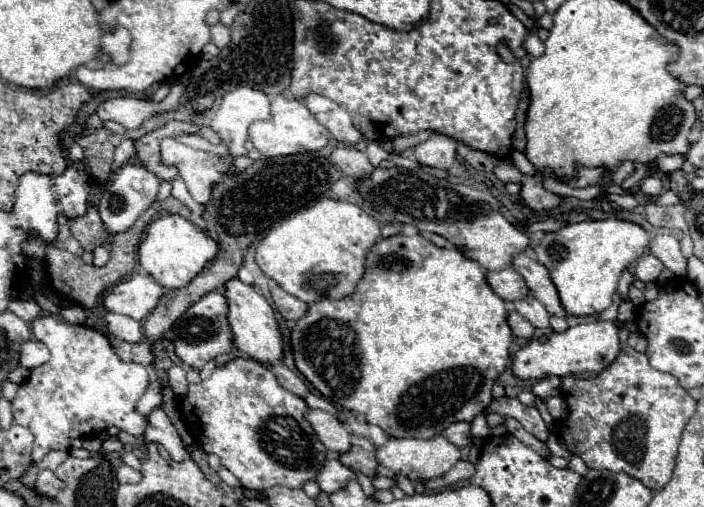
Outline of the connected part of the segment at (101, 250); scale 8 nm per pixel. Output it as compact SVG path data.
M101 243L93 249L93 265L95 267L103 267L109 261L111 255L111 243Z

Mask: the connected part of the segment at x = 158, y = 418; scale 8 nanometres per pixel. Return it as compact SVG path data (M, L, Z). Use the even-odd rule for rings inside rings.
M155 407L149 415L147 415L147 429L145 429L145 441L147 443L159 443L163 445L173 461L183 461L187 457L187 451L181 443L179 433L175 431L175 427L171 425L169 417L165 415L163 409Z

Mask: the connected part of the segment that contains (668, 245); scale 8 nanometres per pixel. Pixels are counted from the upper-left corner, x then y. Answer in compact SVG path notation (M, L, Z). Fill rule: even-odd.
M661 233L661 235L653 237L653 241L649 245L649 251L675 275L687 273L687 259L683 259L681 249L679 249L679 241L675 237L671 237L667 233Z

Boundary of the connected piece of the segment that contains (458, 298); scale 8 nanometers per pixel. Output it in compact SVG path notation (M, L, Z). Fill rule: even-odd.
M393 235L387 239L379 239L369 251L365 259L365 275L357 285L357 291L353 295L347 295L339 301L321 299L309 305L307 313L295 323L291 329L291 349L295 357L295 365L301 371L301 375L331 403L365 415L367 423L379 425L389 437L415 437L415 439L431 439L439 433L443 433L451 423L457 421L473 421L479 413L487 409L487 405L493 401L491 387L495 385L497 375L507 367L509 363L509 345L513 343L511 329L505 321L505 303L499 295L493 293L493 289L485 281L485 271L479 267L479 263L465 259L461 249L439 249L431 241L423 239L421 235L407 237L407 235Z

